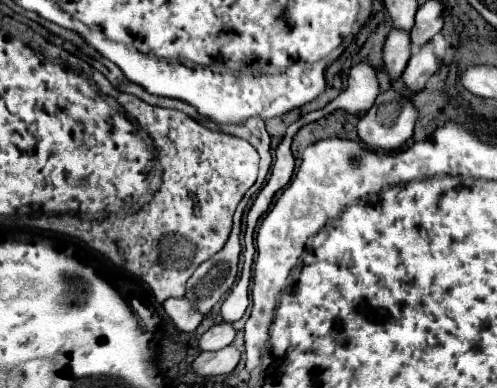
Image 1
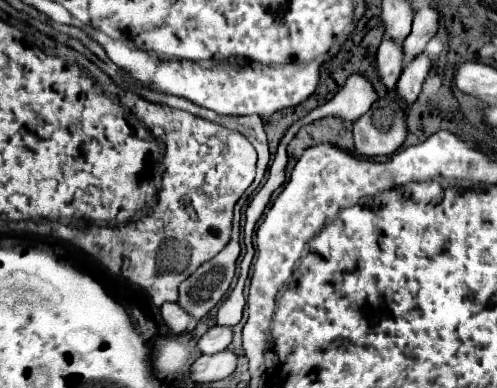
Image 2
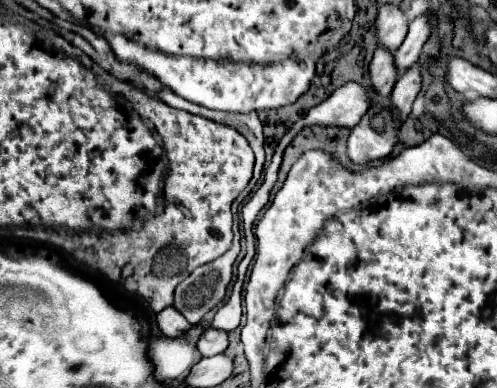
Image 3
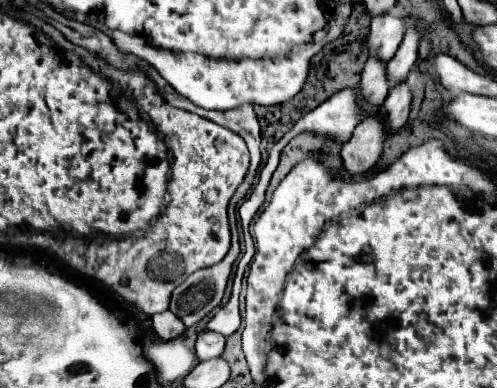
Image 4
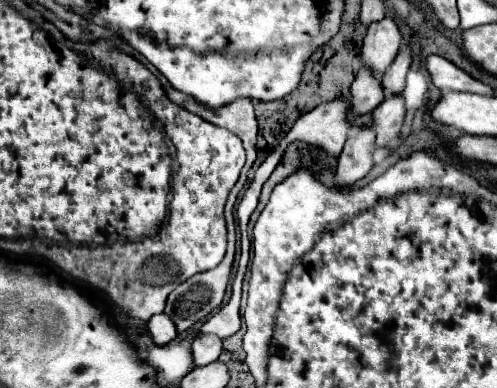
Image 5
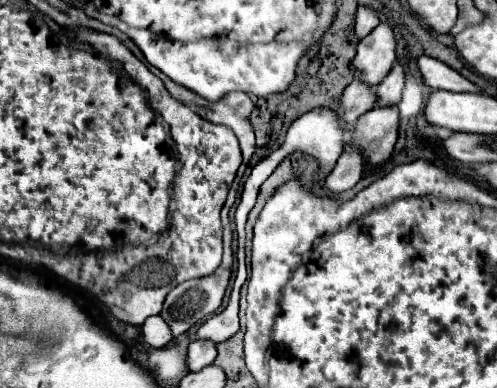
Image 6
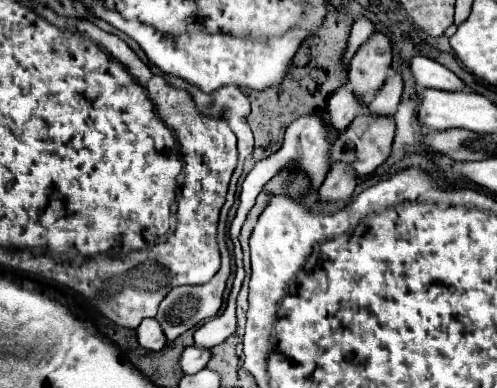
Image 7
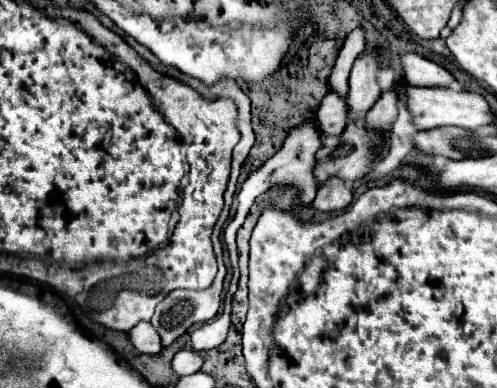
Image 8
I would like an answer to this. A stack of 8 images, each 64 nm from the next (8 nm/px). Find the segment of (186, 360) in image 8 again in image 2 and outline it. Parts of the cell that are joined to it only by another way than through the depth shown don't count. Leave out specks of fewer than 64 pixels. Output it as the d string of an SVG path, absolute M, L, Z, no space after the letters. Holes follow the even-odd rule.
M212 326L200 340L198 348L204 354L216 354L220 350L226 350L232 342L232 328L228 326Z

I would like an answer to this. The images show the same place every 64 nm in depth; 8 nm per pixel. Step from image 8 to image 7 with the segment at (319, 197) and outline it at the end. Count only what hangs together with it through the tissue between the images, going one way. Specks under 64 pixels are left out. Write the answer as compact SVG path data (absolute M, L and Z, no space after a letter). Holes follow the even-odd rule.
M342 162L342 164L334 164L324 180L324 184L320 186L320 200L328 200L328 202L336 202L336 200L346 200L352 196L356 188L356 170Z

